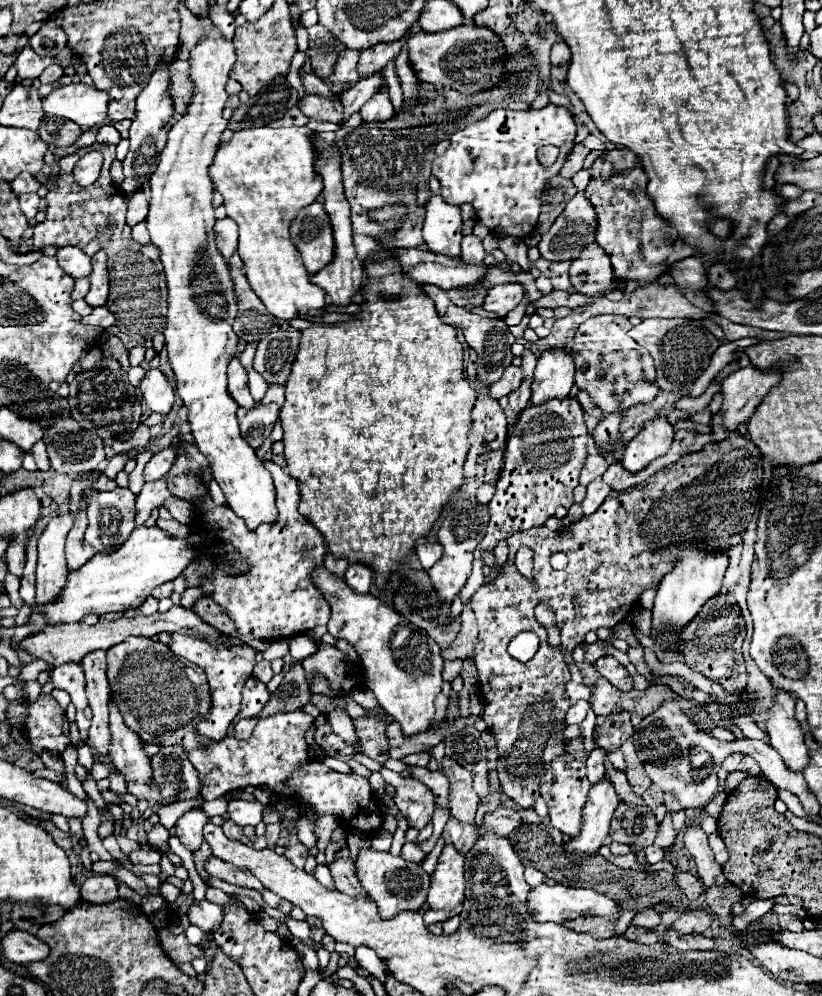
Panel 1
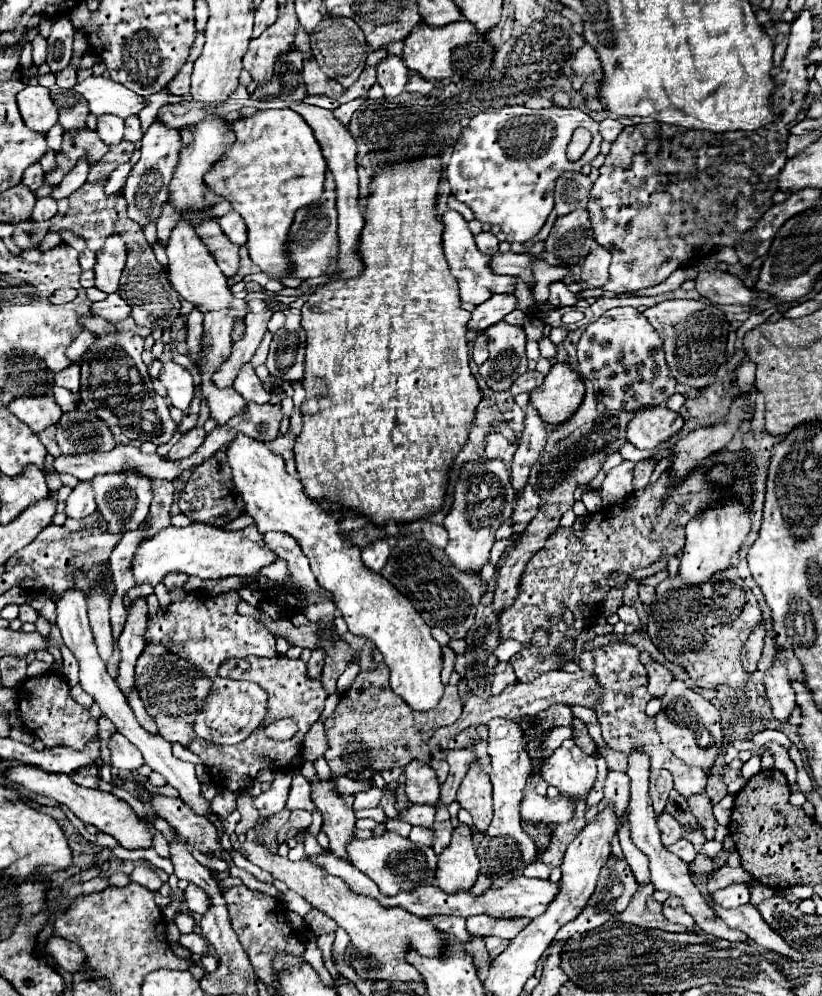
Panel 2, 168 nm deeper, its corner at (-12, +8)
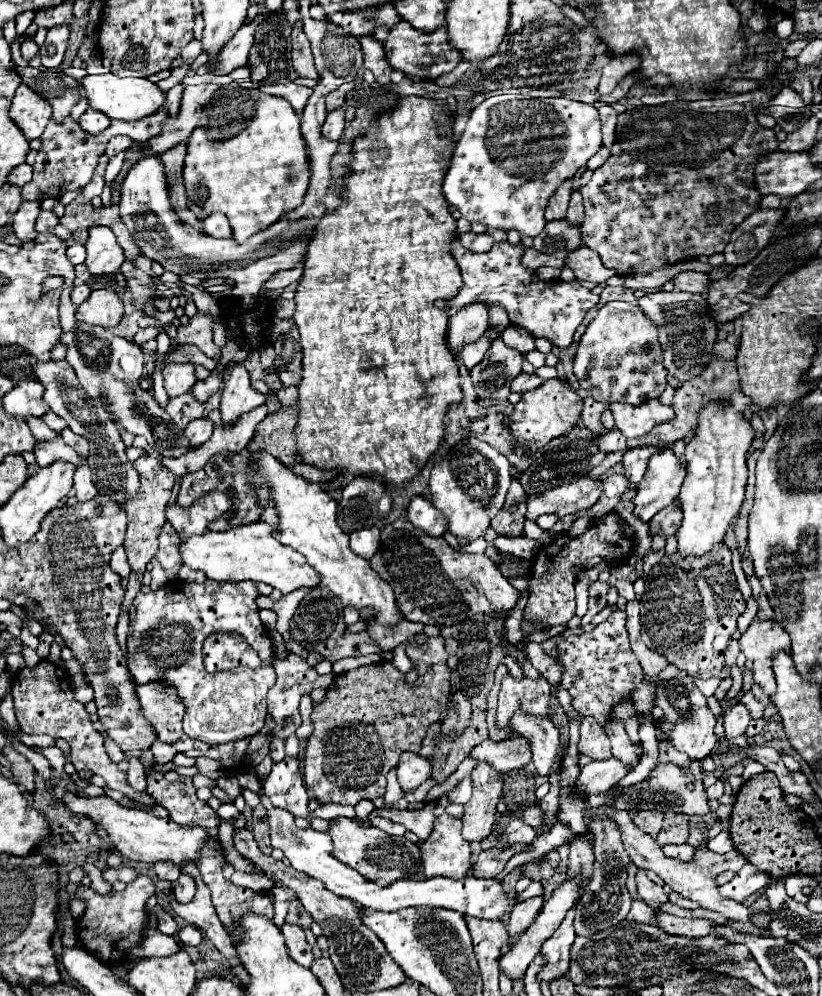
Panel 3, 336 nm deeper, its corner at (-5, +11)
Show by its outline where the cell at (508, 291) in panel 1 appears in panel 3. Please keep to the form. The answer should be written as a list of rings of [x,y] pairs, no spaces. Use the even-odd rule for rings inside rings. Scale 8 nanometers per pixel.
[[[471,303],[463,309],[459,309],[449,319],[449,331],[447,331],[447,343],[453,351],[459,347],[475,341],[485,333],[489,327],[489,313],[487,305],[483,303]]]

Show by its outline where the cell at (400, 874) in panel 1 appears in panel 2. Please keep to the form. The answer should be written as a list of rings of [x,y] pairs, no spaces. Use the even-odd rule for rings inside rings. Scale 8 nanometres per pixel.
[[[384,832],[382,836],[372,836],[366,840],[352,838],[346,844],[348,862],[356,866],[360,872],[364,872],[370,880],[374,880],[382,894],[394,896],[400,890],[420,888],[426,884],[436,884],[434,870],[436,870],[436,854],[430,846],[426,846],[426,852],[420,854],[418,850],[412,850],[412,842],[396,832]]]

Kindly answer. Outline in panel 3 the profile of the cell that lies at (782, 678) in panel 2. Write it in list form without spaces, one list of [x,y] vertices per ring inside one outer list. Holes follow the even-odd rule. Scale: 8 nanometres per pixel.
[[[753,619],[749,629],[739,639],[743,655],[753,665],[753,679],[763,689],[763,693],[769,697],[775,695],[775,677],[771,667],[771,655],[773,651],[789,651],[791,641],[785,629],[777,621],[765,621],[765,619]]]

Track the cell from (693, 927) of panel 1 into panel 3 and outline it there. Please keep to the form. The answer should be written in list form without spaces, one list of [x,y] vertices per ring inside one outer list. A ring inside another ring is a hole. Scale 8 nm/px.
[[[745,865],[729,883],[717,887],[721,897],[727,897],[727,899],[733,899],[733,901],[739,901],[743,903],[751,893],[763,889],[769,881],[769,875],[759,871],[755,865]]]

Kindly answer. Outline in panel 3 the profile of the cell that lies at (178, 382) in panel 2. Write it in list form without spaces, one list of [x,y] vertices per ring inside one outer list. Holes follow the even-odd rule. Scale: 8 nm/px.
[[[167,363],[161,373],[165,379],[165,391],[169,397],[179,397],[187,393],[197,381],[195,367],[191,363]]]

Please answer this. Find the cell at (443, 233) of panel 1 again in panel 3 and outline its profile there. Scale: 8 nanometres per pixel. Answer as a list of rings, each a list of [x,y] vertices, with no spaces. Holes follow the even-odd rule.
[[[455,237],[451,241],[451,255],[457,261],[461,275],[463,275],[463,289],[459,289],[459,295],[453,301],[439,301],[439,305],[447,307],[449,313],[461,309],[463,305],[469,305],[473,301],[485,301],[487,305],[503,305],[509,313],[511,325],[519,325],[527,329],[533,337],[545,337],[551,343],[557,343],[557,347],[567,347],[573,341],[573,333],[583,321],[585,313],[597,305],[599,295],[593,295],[589,289],[581,287],[579,281],[565,283],[565,281],[543,281],[533,271],[527,271],[521,265],[521,255],[525,247],[523,245],[509,245],[507,241],[493,245],[493,257],[489,253],[471,253],[465,249]]]

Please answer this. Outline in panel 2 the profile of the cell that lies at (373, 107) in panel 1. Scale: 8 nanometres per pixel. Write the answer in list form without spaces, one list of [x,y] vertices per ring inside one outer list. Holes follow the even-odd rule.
[[[388,54],[388,58],[378,62],[376,70],[378,70],[378,84],[384,88],[386,100],[394,100],[408,82],[408,68],[398,56]]]

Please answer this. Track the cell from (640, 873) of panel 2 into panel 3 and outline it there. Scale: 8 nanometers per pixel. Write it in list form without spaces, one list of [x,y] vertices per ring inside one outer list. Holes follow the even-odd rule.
[[[633,899],[633,903],[631,903],[631,911],[629,911],[629,919],[635,919],[635,921],[641,921],[641,923],[649,923],[649,925],[653,925],[655,921],[651,919],[655,915],[655,909],[651,909],[645,901],[641,901],[641,899]]]

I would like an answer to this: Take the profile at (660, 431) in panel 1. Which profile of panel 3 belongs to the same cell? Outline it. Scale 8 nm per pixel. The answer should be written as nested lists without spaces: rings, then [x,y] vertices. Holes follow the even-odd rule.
[[[659,399],[649,401],[645,405],[627,405],[627,403],[613,403],[611,405],[615,427],[627,437],[643,437],[649,433],[655,425],[667,423],[675,417],[673,409],[669,405],[663,405]]]

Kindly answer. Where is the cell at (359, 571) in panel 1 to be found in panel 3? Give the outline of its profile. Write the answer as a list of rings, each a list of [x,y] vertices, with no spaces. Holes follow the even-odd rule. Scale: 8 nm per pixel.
[[[367,527],[351,533],[351,549],[363,559],[371,559],[379,547],[379,527]]]

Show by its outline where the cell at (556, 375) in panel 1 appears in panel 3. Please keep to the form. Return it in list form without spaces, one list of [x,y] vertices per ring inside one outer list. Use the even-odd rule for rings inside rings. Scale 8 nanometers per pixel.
[[[549,379],[539,389],[527,391],[521,395],[521,401],[515,405],[511,419],[507,425],[511,427],[517,445],[525,447],[527,453],[533,453],[547,445],[553,437],[559,437],[567,431],[571,431],[577,425],[577,419],[583,409],[581,395],[563,379]]]

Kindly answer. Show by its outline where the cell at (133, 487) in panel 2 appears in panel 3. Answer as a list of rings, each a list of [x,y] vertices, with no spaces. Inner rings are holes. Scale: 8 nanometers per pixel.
[[[67,361],[37,363],[35,373],[45,387],[45,401],[51,407],[51,411],[57,413],[59,417],[63,417],[75,433],[89,439],[91,449],[89,449],[87,465],[91,467],[91,473],[95,475],[95,485],[105,487],[105,491],[101,491],[101,495],[111,497],[111,501],[115,501],[119,507],[123,507],[131,497],[135,497],[135,493],[139,493],[139,473],[135,471],[133,463],[125,455],[125,445],[121,441],[117,425],[113,423],[113,417],[103,409],[103,405],[99,401],[89,399],[85,395],[83,387],[79,385],[79,381],[75,377],[75,371],[71,369],[71,365],[67,365]]]

